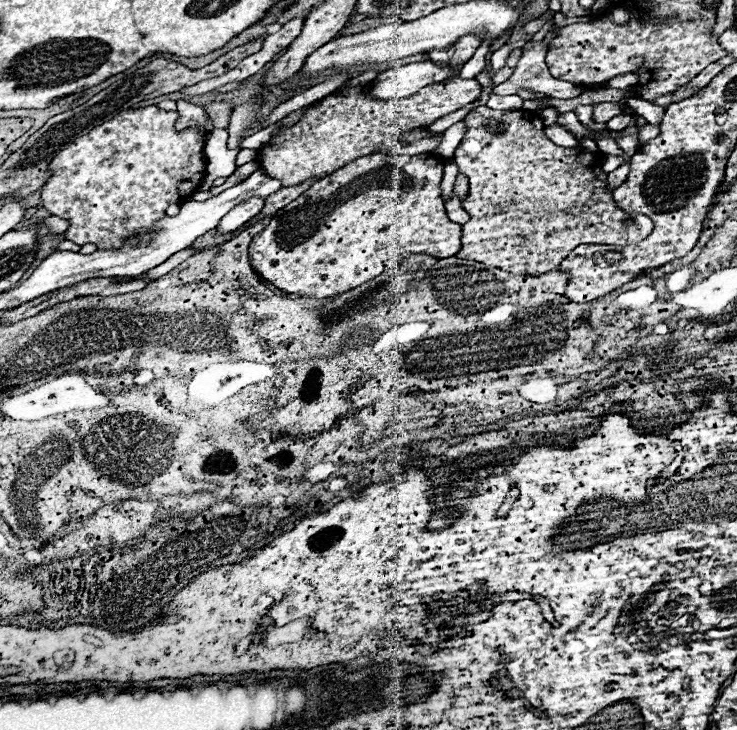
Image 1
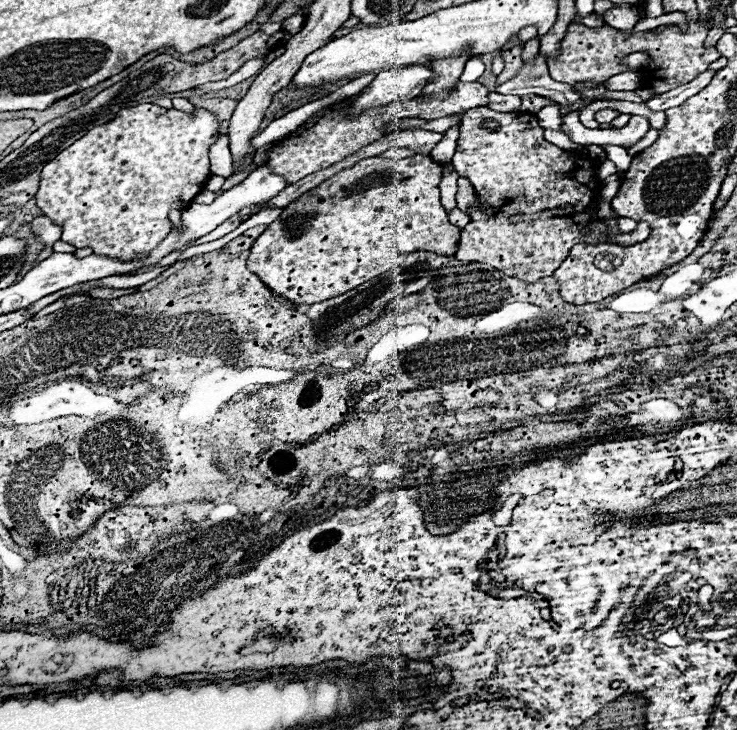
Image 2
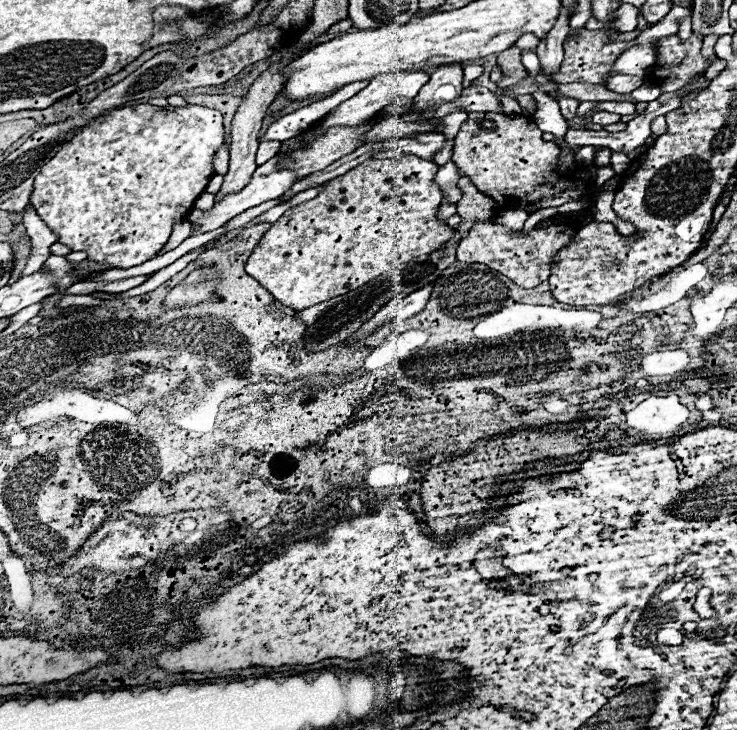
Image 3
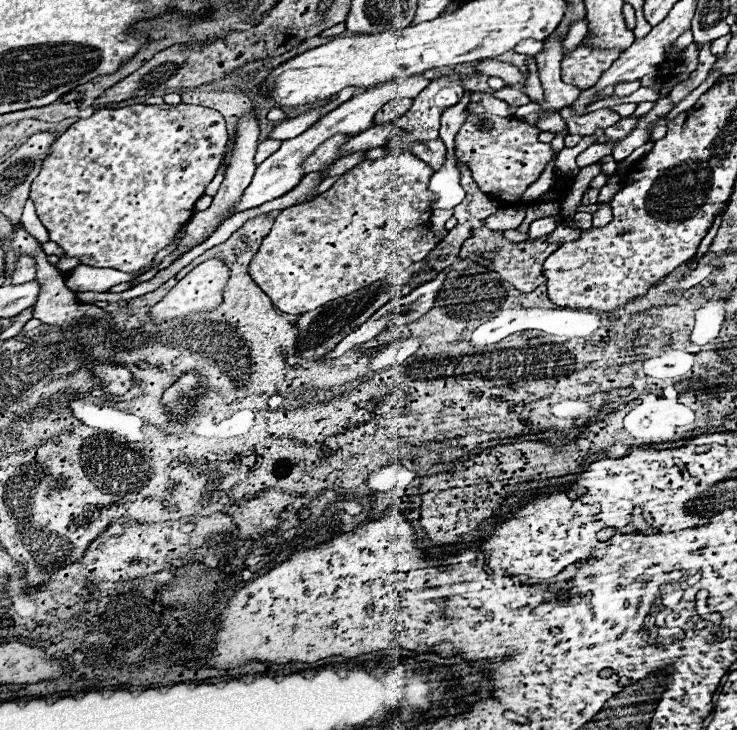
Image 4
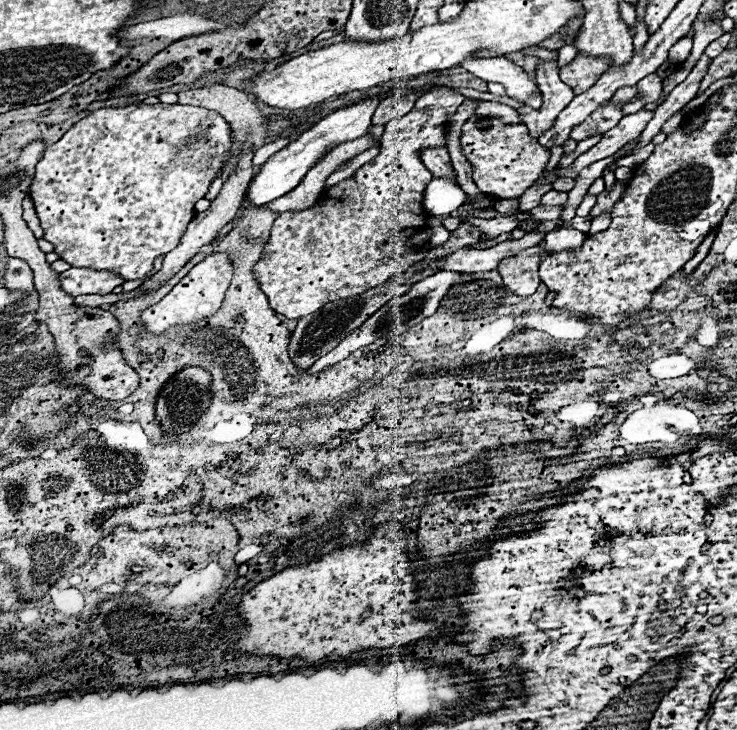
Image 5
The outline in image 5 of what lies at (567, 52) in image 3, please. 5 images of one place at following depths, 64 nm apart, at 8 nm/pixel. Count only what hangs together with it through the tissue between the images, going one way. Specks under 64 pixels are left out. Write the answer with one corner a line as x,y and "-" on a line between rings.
576,54
576,58
572,60
572,64
564,66
560,70
560,78
564,84
568,84
574,94
582,94
584,90
588,90
598,78
600,74
604,74
608,70
608,60
598,60
598,58
584,58
582,54

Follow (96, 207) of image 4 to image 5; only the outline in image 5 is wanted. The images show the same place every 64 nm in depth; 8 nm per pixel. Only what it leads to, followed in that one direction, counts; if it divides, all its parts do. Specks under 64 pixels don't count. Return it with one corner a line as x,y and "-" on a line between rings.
138,104
138,106
126,106
126,108
100,108
92,112
90,116
76,122
56,144
52,144
42,160
36,164
36,174
30,186
30,198
34,202
34,210
40,218
40,226
44,230
44,240
54,244
54,252
60,260
68,262
74,268
90,268
90,270
108,270
124,280
140,280
148,276
154,268
154,260
158,256
168,254
180,244
180,238
184,236
184,230
194,218
194,204
202,200
210,188
210,184
220,176
224,170
228,156
232,148
232,130
224,118
212,110
206,110
202,106
182,106
182,104

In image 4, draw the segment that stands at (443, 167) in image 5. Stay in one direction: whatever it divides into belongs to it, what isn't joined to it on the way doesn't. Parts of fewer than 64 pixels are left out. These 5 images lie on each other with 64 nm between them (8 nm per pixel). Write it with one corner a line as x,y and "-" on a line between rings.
436,140
436,142
426,142
426,144
416,144
416,146
410,146
410,150
420,158
424,160
428,166
432,166
434,170
440,170
446,162
446,146
442,140

